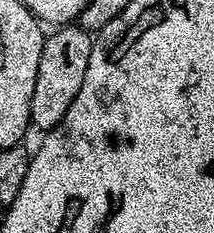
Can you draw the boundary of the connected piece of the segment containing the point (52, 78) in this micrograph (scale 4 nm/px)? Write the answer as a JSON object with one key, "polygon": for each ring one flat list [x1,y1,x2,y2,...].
{"polygon":[[62,25,45,36,42,40,42,52,40,53,40,69,36,69,36,89,32,89,32,101,30,102,30,121,35,128,39,127,39,132,45,133,52,130,54,126,64,117,64,113,68,113,68,105,72,105,72,101,76,101,76,93,80,93,80,85,84,85,84,73,88,73,88,57,92,57,92,45,94,44,91,32,79,25]]}

